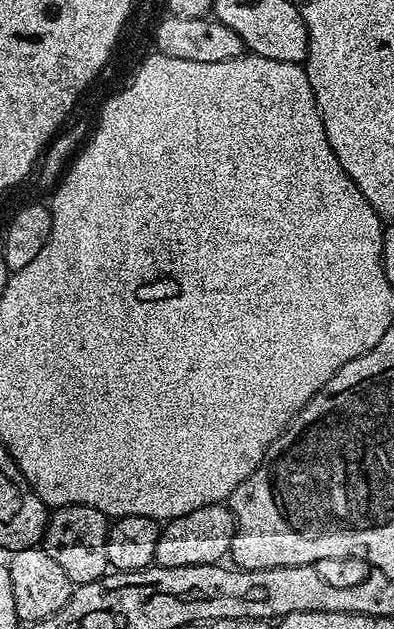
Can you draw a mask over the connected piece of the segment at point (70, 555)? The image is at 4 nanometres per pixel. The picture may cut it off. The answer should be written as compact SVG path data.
M61 505L50 510L41 548L69 575L72 586L93 583L109 572L109 554L105 548L108 528L108 517L97 511L97 507Z

